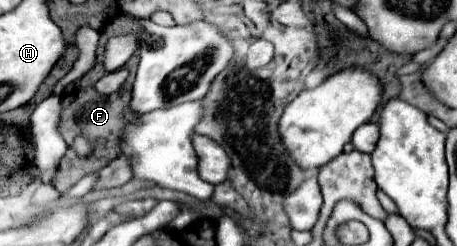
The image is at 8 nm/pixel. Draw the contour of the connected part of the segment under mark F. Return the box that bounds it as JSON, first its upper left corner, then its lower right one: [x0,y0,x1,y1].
[53,50,139,193]

